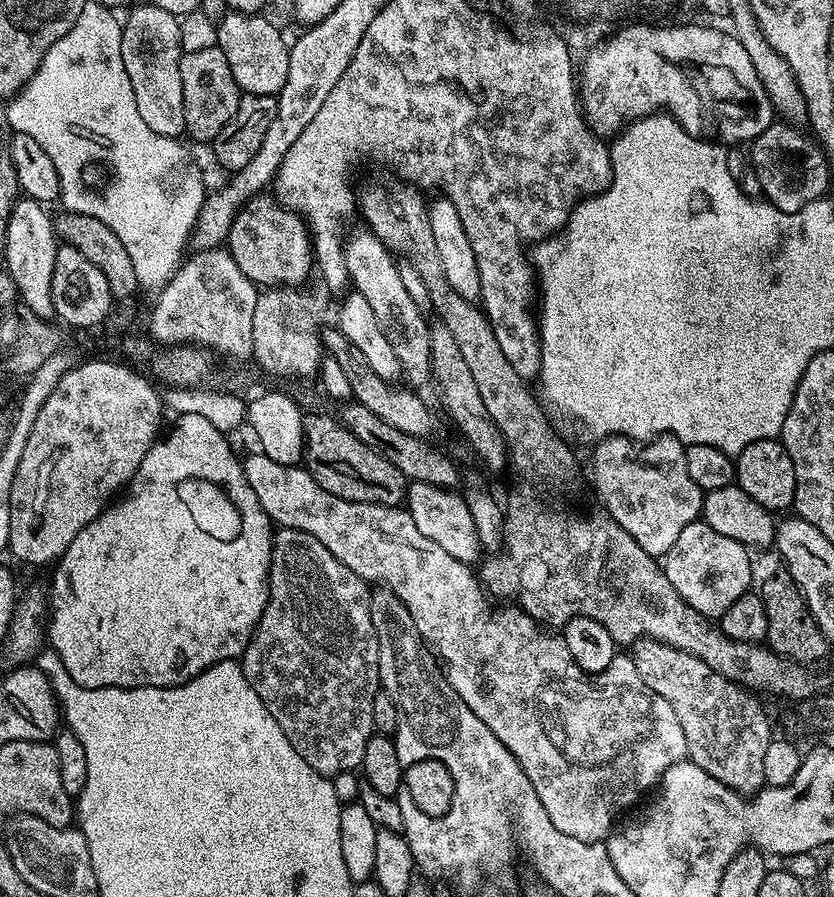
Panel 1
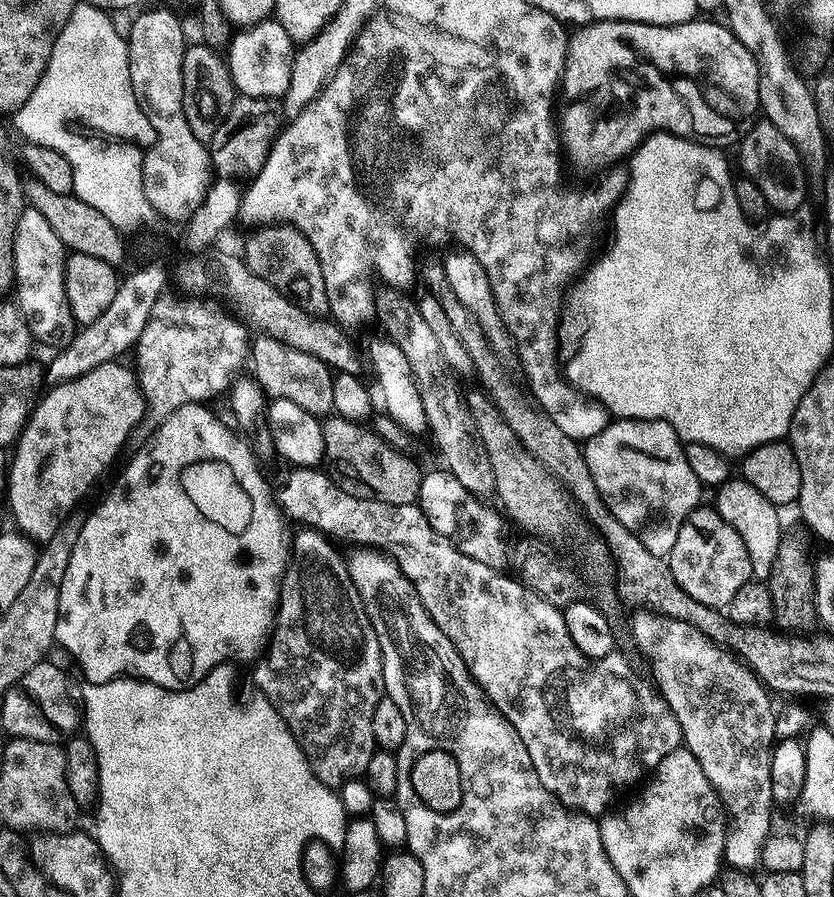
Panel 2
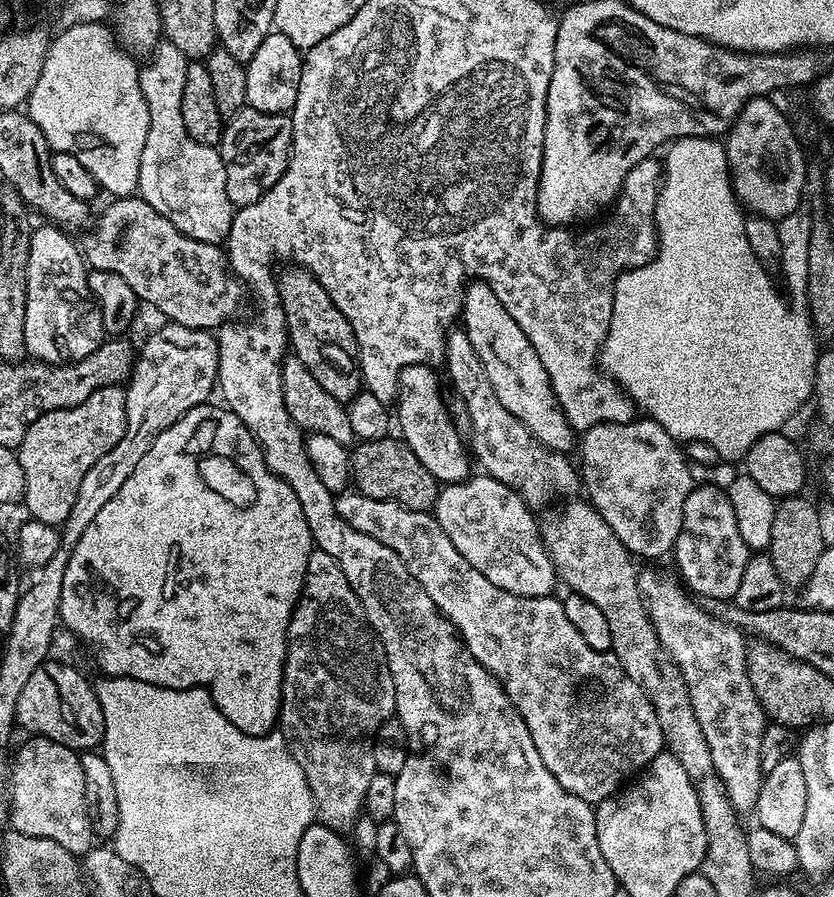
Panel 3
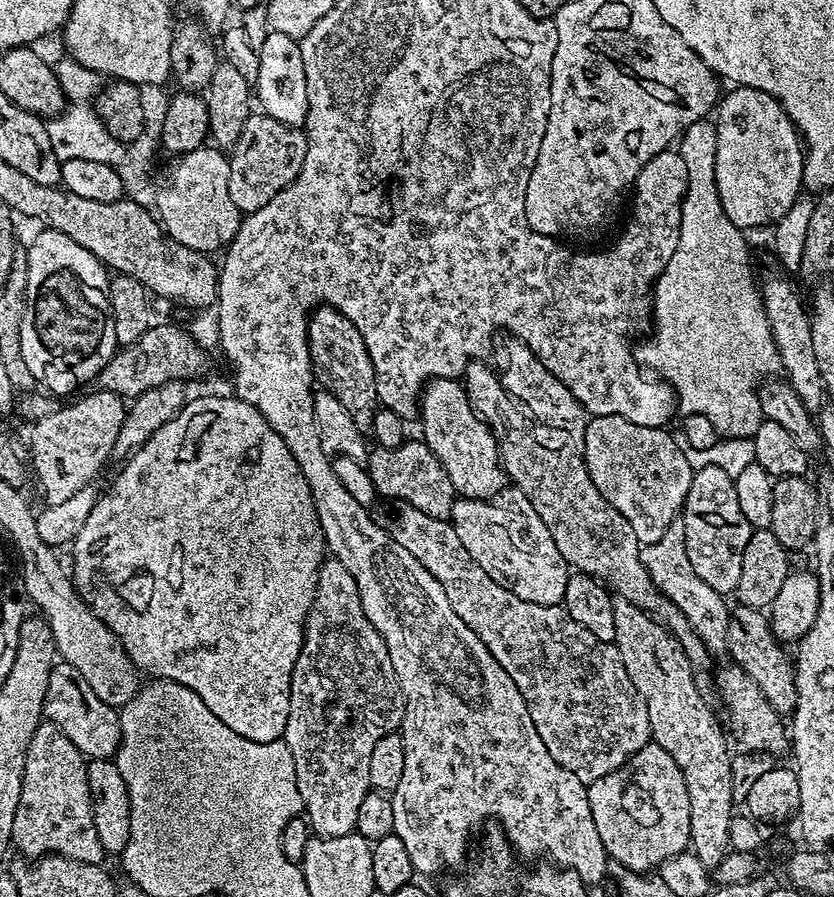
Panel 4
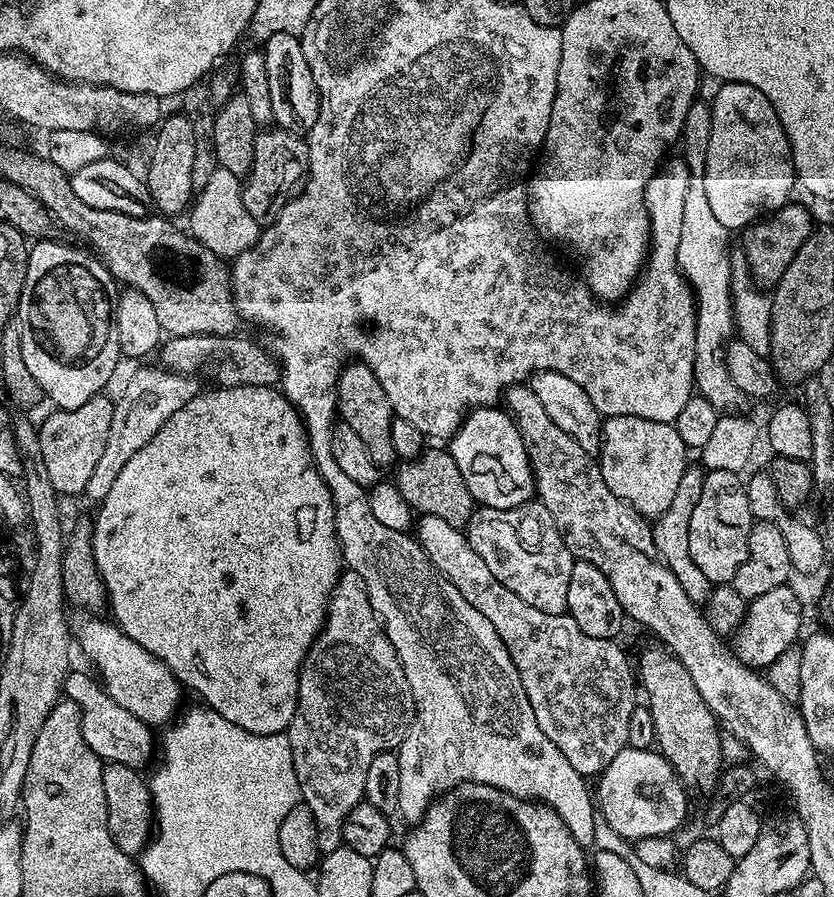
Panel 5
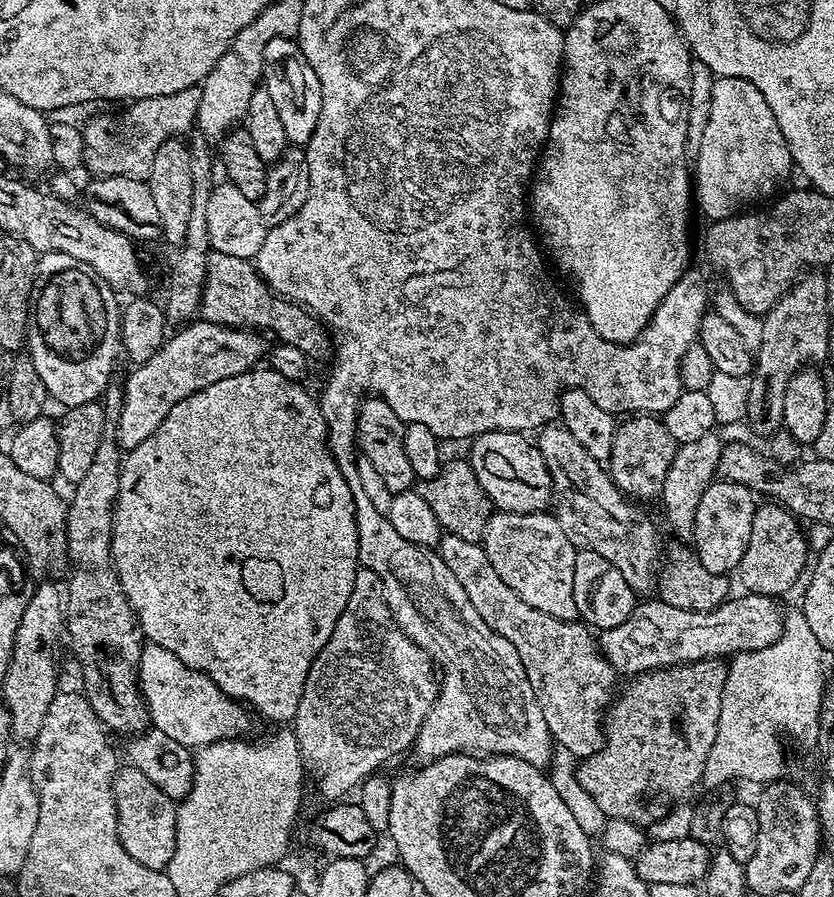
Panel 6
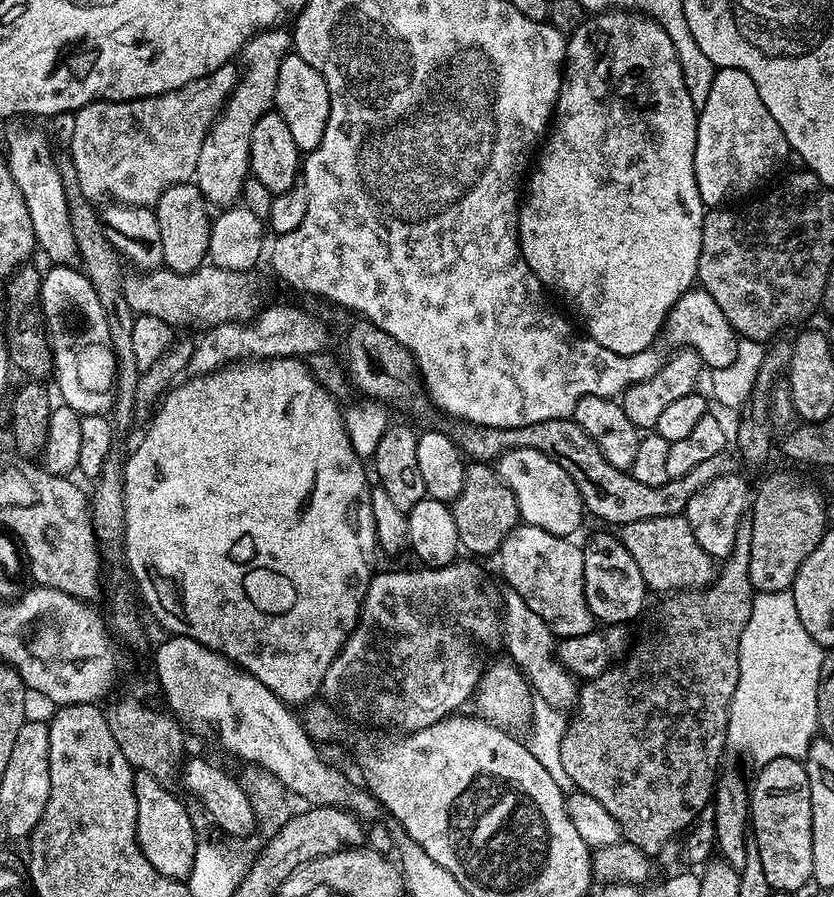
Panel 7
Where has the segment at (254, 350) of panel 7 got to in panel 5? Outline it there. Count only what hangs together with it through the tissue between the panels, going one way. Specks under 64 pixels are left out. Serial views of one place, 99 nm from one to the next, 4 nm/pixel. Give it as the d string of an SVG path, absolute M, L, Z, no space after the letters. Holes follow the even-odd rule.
M153 366L153 368L140 368L128 380L128 385L120 392L120 397L115 397L112 405L112 421L110 422L110 434L106 434L106 450L102 450L102 458L98 458L98 466L94 466L94 474L90 474L90 482L86 482L86 490L83 495L90 498L93 502L99 502L106 498L106 494L110 494L110 486L114 486L114 481L118 479L118 474L122 474L122 466L126 466L126 462L130 462L130 458L134 458L134 454L138 454L138 450L142 450L142 446L146 446L146 442L150 442L150 438L154 438L154 434L158 434L158 430L162 430L162 426L166 426L166 422L170 422L170 418L174 414L178 414L178 410L182 410L182 406L186 406L186 402L190 402L201 391L202 384L195 376L184 376L181 372L169 372L167 368Z

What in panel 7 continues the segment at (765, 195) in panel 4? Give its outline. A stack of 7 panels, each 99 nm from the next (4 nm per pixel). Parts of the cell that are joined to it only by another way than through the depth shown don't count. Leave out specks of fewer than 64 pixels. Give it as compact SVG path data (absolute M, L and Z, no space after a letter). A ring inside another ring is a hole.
M719 68L716 71L710 95L699 109L696 123L694 154L695 181L698 182L699 196L705 207L721 207L739 200L758 189L764 180L790 154L786 136L770 115L770 110L758 95L757 87L745 71L737 68Z

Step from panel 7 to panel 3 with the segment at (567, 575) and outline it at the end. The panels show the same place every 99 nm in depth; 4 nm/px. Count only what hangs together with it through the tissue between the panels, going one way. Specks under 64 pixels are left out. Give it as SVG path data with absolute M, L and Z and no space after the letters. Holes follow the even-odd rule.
M477 475L441 487L434 509L438 526L446 530L446 538L454 542L458 554L478 574L486 574L494 586L519 596L553 595L552 587L558 584L556 567L540 537L537 517L532 517L533 509L510 485Z

